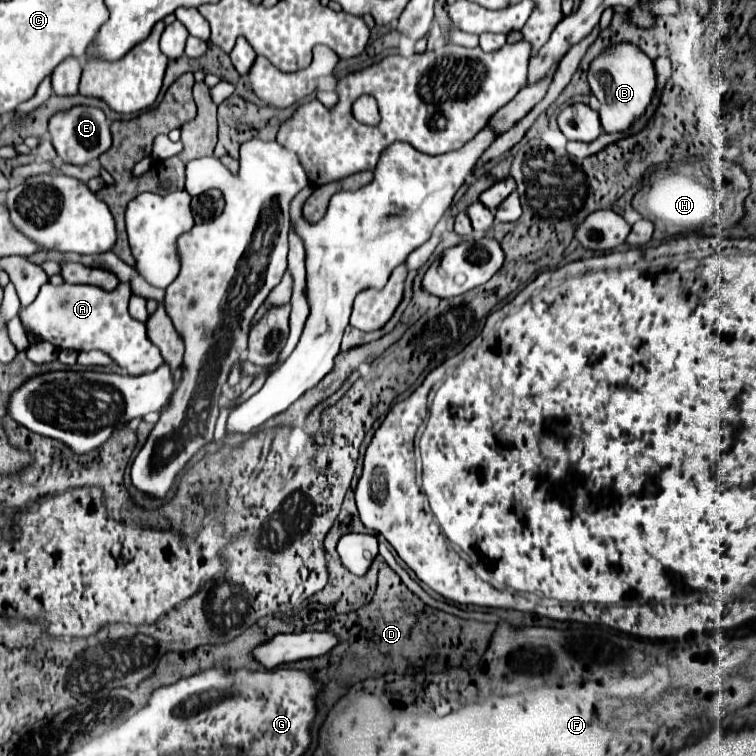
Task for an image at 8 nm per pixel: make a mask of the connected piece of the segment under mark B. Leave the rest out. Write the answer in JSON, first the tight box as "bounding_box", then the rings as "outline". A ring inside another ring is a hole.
{"bounding_box":[587,41,655,133],"outline":[[[621,41],[607,45],[587,69],[587,81],[593,95],[599,99],[599,117],[601,125],[607,133],[625,131],[633,125],[637,117],[641,117],[651,103],[655,91],[655,69],[653,61],[639,51],[633,43]]]}

